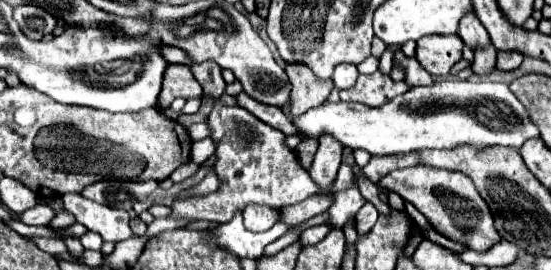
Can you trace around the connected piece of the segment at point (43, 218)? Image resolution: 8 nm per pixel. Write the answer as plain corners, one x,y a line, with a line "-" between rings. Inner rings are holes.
35,205
35,207
27,209
25,213
21,213
19,221
25,225
47,225
53,217
55,217
53,209
49,209
47,205

